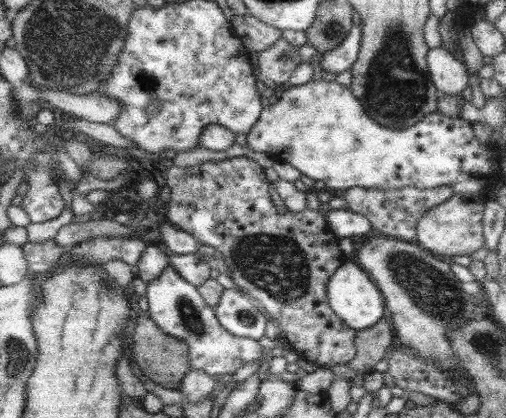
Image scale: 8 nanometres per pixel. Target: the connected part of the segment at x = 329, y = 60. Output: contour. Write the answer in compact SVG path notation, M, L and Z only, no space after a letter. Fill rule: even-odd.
M352 24L348 30L344 41L336 47L336 49L328 49L320 65L317 66L319 70L330 71L330 73L342 73L346 71L357 60L358 51L361 45L361 29L358 24Z

